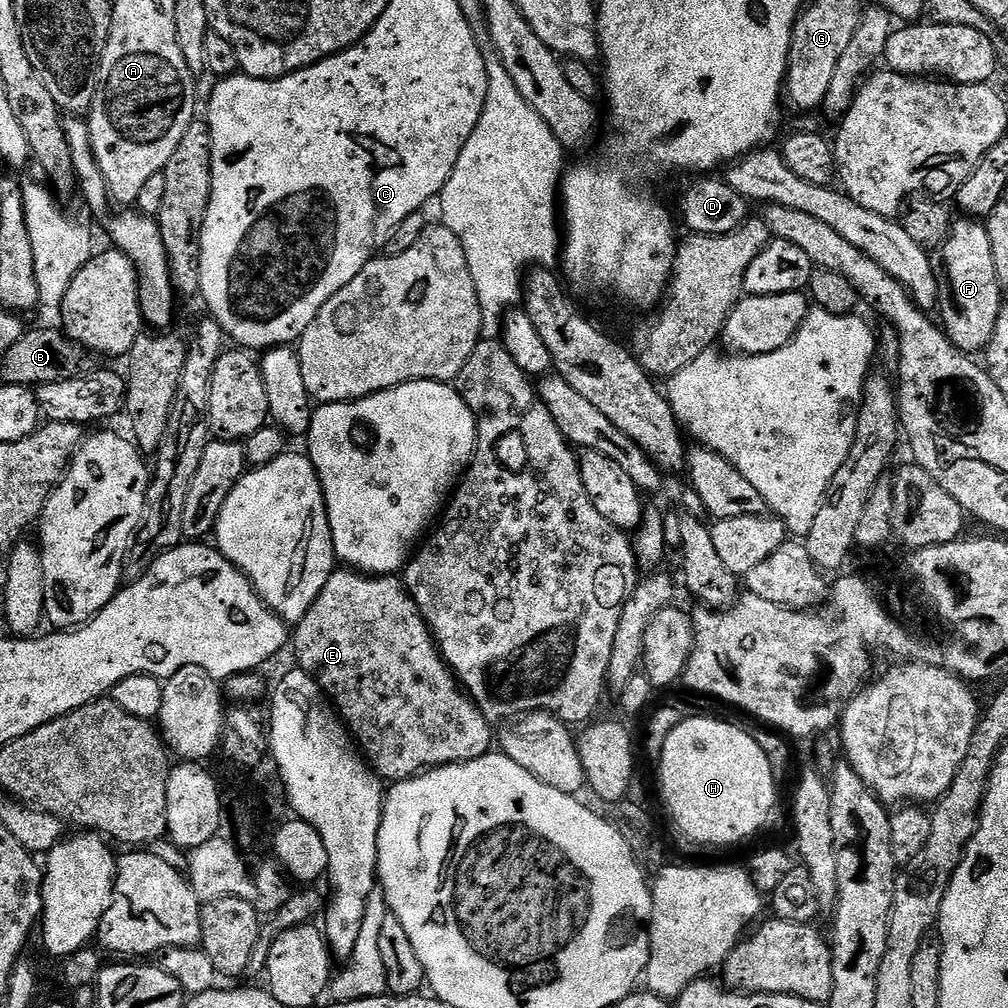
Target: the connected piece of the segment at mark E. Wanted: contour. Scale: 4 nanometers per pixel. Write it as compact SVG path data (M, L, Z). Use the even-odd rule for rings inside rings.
M336 570L326 582L322 594L310 606L310 610L300 623L295 625L290 636L290 648L296 651L296 660L299 671L312 677L321 692L328 697L333 708L336 709L341 720L344 721L353 741L358 745L359 751L368 761L373 772L384 782L399 782L410 780L419 776L425 770L431 770L446 764L465 764L467 760L477 760L489 755L494 748L494 728L489 720L482 714L482 710L468 696L468 693L460 687L457 679L452 674L443 656L440 655L436 641L432 639L432 632L428 629L428 623L424 615L418 610L418 606L412 601L412 596L404 586L403 579L395 575L378 576L357 572L355 570Z

